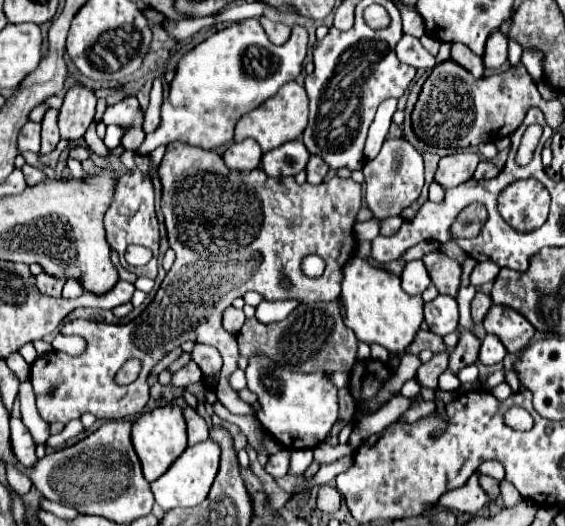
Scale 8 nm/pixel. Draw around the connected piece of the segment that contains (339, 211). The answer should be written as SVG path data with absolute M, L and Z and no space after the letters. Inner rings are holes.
M169 143L167 145L167 151L165 151L165 157L159 165L159 179L161 179L161 187L163 187L163 195L161 195L161 211L165 215L165 227L167 227L167 239L169 239L169 247L175 251L175 263L173 267L169 269L169 273L165 275L155 299L145 307L145 311L135 317L133 321L129 321L127 325L107 325L107 323L95 323L95 321L87 321L87 319L75 319L75 321L69 321L63 325L61 333L63 335L81 335L85 341L87 341L87 347L81 355L73 357L73 355L67 355L67 353L61 353L61 351L51 351L51 353L45 353L41 357L35 359L35 363L31 365L31 383L33 383L33 391L37 395L37 409L39 409L39 415L43 421L47 423L69 423L71 419L79 419L83 413L93 413L95 417L99 419L105 419L105 421L117 421L117 419L129 419L129 417L135 417L143 411L143 407L147 405L149 401L149 375L151 375L151 369L169 353L173 351L175 347L179 347L181 343L185 341L199 341L201 343L207 343L207 345L213 345L219 349L221 357L223 357L223 369L219 373L219 389L215 391L219 401L235 415L243 415L243 413L253 413L251 405L247 405L245 401L239 399L239 395L229 387L227 383L227 377L237 369L237 341L233 335L229 335L223 325L221 325L221 315L223 311L231 305L233 299L237 297L243 297L247 291L257 291L261 293L267 301L279 301L279 299L287 299L287 297L293 297L293 299L301 299L301 303L309 303L309 301L335 301L339 297L339 287L341 287L341 269L343 269L343 263L347 263L347 259L355 257L355 239L353 239L353 223L355 223L355 215L357 211L361 209L361 185L355 183L353 179L339 179L337 175L331 177L329 181L321 183L321 185L311 185L311 183L303 183L303 185L297 185L295 179L269 179L261 169L253 169L253 171L231 171L227 169L227 165L223 163L223 157L217 155L215 151L205 151L205 149L197 149L197 147L191 147L191 145L185 145L185 143ZM307 255L319 255L321 259L325 259L325 273L317 279L311 279L307 277L303 271L301 271L301 261L307 257ZM281 267L283 267L283 275L289 279L291 287L287 289L287 297L281 297ZM127 359L141 359L143 361L143 371L141 375L131 383L131 385L117 385L115 383L115 373L121 369L121 365L127 361Z

